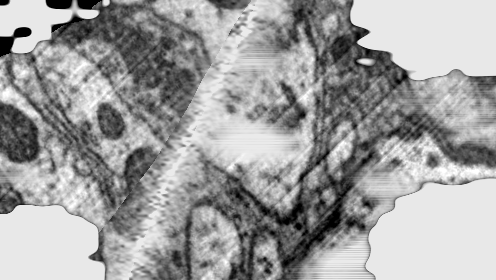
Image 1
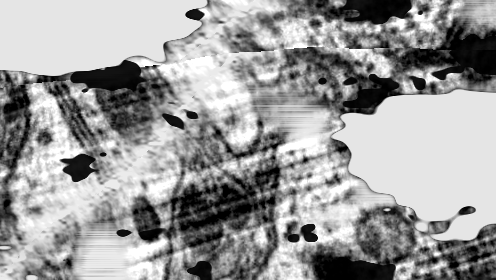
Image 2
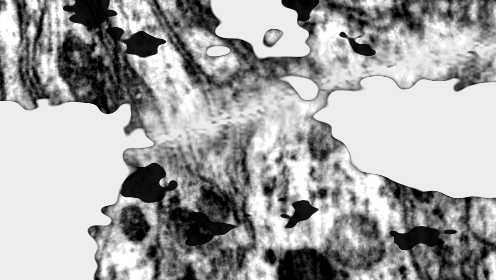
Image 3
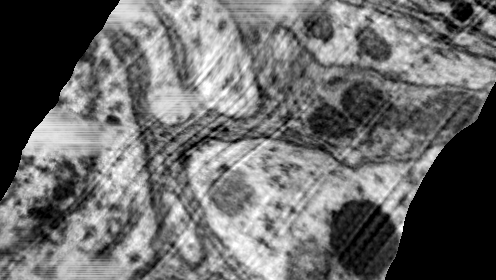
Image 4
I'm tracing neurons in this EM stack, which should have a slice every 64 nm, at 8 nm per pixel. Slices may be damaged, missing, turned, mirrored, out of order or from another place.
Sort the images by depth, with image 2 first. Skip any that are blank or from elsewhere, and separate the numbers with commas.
2, 3, 4, 1

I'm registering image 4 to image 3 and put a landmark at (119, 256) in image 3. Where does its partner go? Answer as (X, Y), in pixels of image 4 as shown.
(412, 48)

